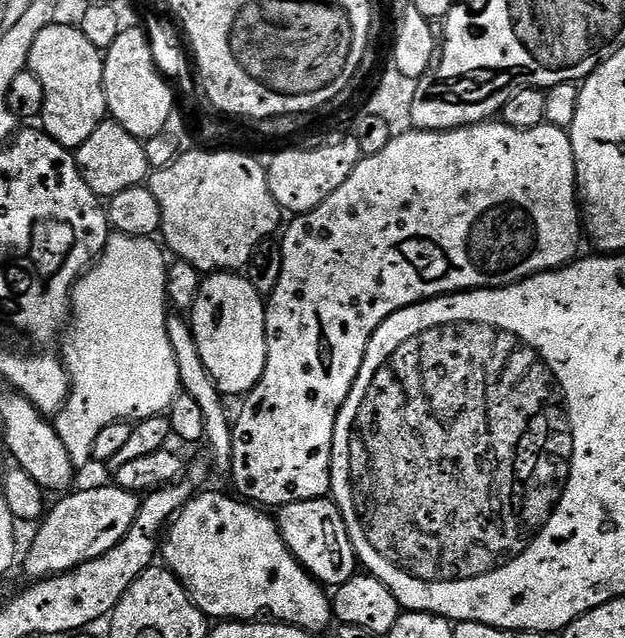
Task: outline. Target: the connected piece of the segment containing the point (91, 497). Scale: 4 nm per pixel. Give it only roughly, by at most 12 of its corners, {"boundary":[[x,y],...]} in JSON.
{"boundary":[[119,485],[58,497],[26,579],[66,574],[127,536],[141,498]]}

